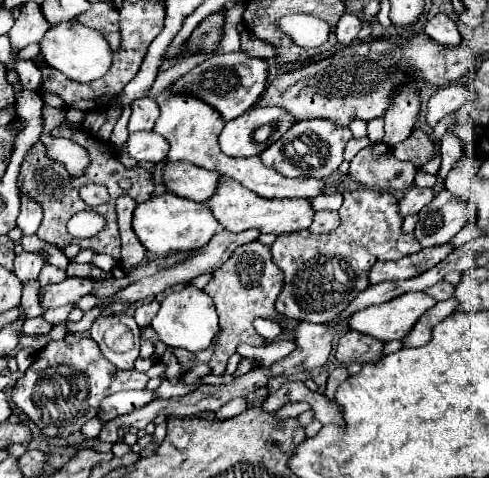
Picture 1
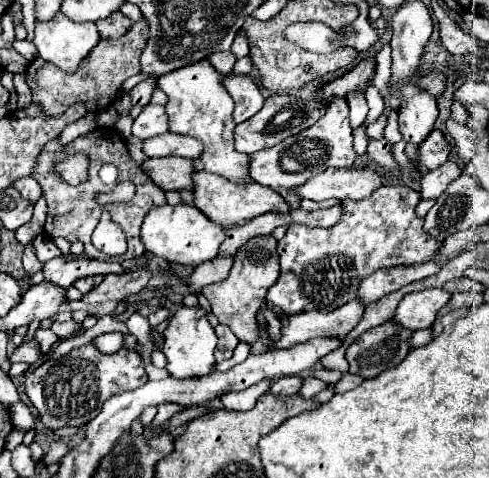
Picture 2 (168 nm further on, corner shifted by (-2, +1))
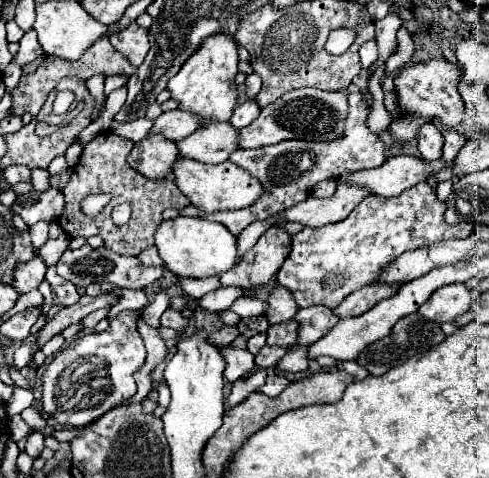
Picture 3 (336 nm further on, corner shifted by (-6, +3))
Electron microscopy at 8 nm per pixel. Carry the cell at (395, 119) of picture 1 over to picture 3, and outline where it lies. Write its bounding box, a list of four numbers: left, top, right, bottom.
[417,122,443,162]

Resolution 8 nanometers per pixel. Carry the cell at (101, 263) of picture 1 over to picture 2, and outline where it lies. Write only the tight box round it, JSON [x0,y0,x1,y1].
[43,256,123,288]

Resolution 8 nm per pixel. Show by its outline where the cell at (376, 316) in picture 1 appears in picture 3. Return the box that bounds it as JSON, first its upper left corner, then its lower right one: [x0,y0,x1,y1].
[419,284,473,322]

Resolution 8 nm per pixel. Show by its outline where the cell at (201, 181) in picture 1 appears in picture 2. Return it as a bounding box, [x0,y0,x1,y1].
[141,156,195,190]

